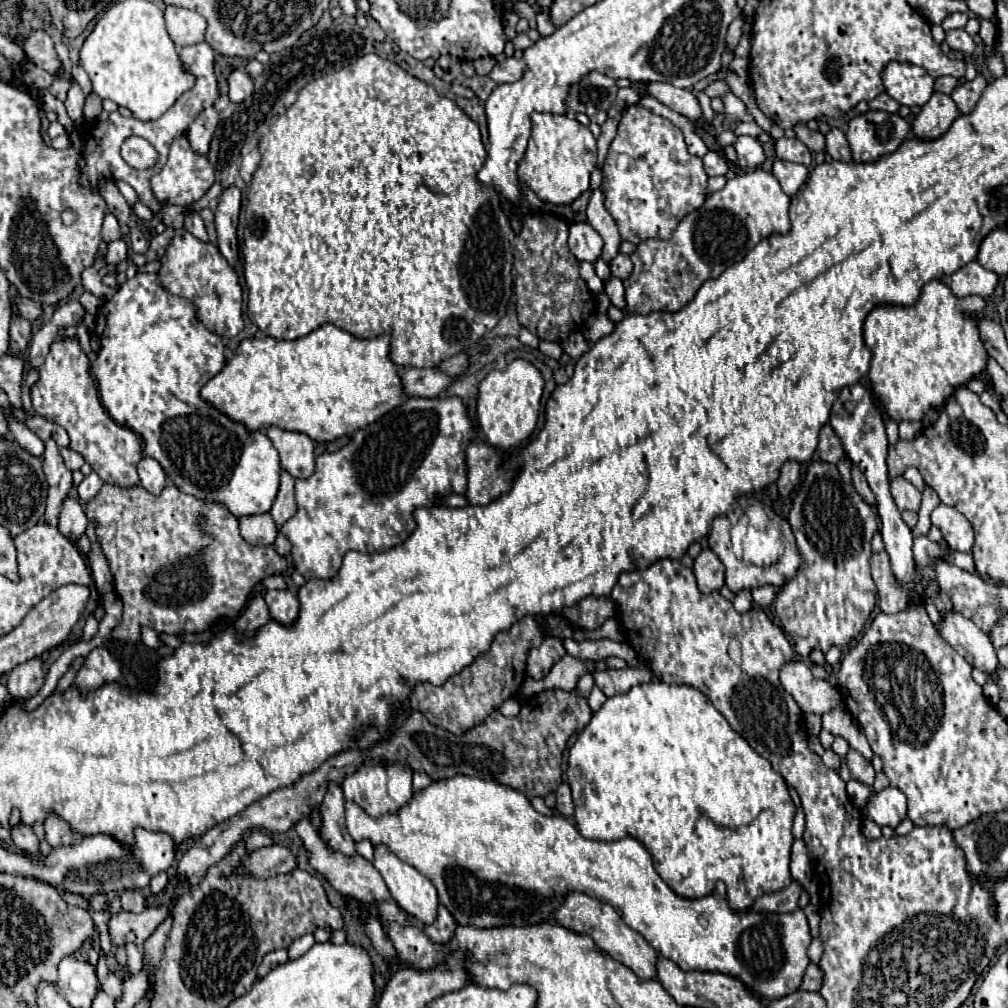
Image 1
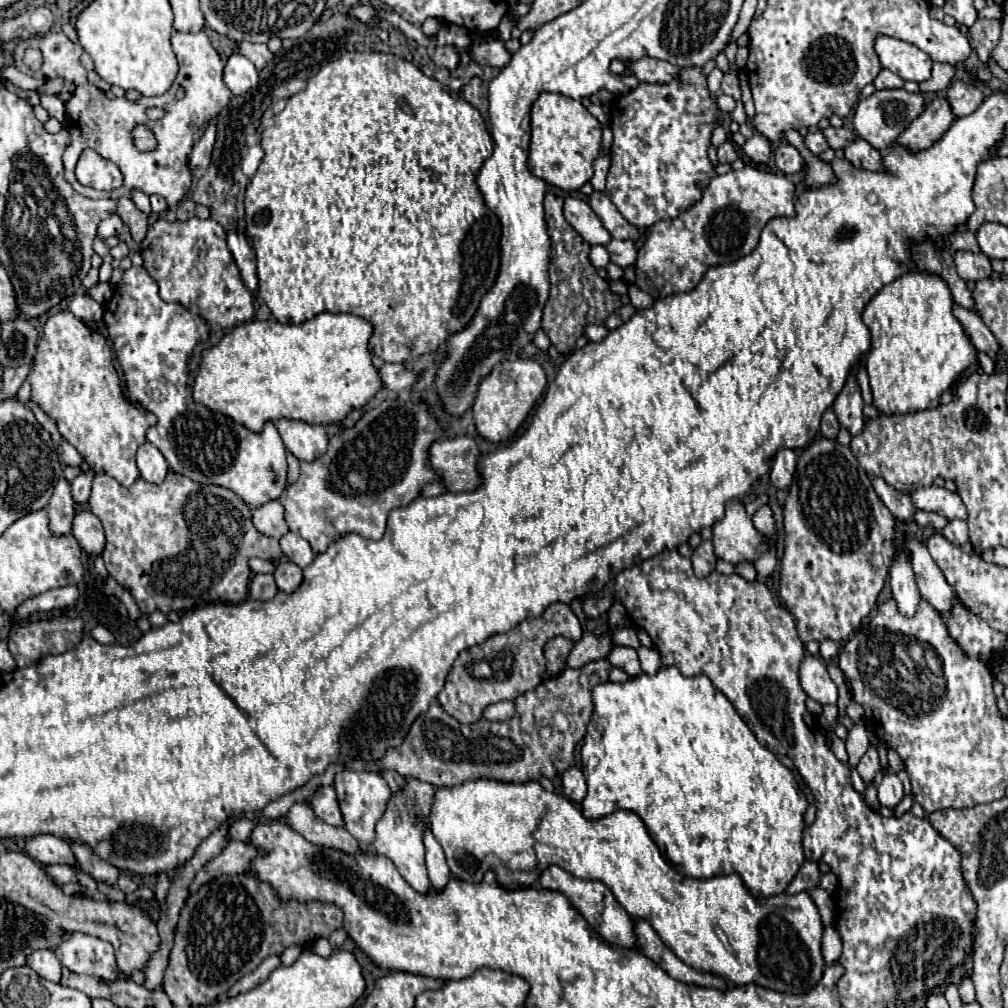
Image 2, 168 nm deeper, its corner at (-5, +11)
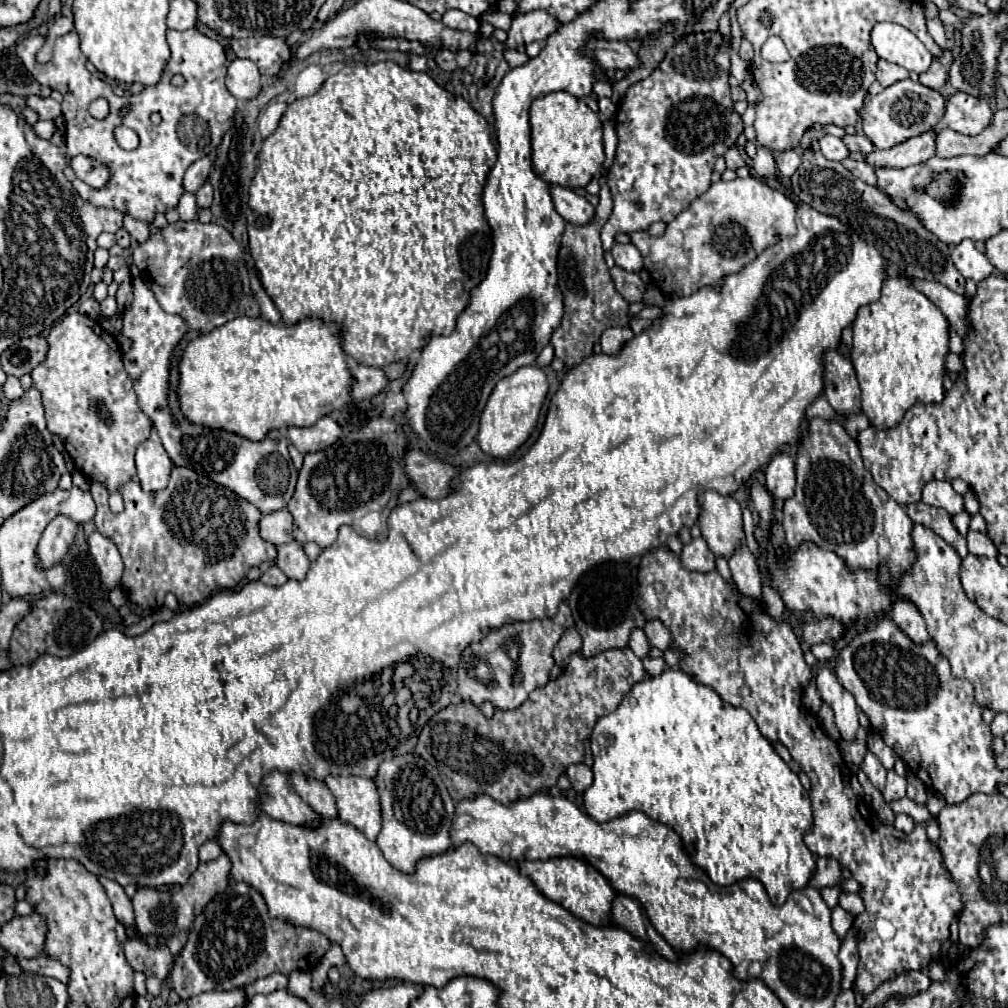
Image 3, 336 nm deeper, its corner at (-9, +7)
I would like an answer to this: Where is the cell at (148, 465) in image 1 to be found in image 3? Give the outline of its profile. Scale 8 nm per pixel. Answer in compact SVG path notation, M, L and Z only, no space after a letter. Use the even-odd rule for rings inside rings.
M155 437L147 439L143 445L139 445L135 463L137 463L139 483L145 491L159 491L159 489L167 487L173 463L167 457L163 445Z

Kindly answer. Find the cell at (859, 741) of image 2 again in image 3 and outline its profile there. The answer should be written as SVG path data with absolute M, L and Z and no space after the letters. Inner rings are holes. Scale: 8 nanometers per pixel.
M819 667L815 671L815 685L821 699L835 711L835 723L839 727L841 738L845 741L855 741L859 721L857 721L857 705L851 693L847 693L843 685L839 685L835 673L827 667Z

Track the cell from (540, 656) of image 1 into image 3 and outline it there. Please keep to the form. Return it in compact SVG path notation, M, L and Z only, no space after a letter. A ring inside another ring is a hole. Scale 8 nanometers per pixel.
M567 629L563 633L563 637L559 639L559 643L555 645L555 649L553 649L555 665L559 665L563 669L567 665L567 661L569 661L569 655L573 655L579 649L581 649L581 637L579 637L577 629Z

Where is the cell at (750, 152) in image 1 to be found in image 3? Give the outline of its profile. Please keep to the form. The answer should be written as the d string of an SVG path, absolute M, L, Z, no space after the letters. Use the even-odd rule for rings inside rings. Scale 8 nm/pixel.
M757 145L757 155L753 157L753 171L759 177L775 177L775 159L773 159L773 151L769 151L767 147Z

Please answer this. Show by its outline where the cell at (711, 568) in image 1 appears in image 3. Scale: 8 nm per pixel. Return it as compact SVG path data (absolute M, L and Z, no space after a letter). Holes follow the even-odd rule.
M703 537L693 539L689 545L683 547L681 561L689 571L699 571L699 573L715 571L715 555L711 553Z

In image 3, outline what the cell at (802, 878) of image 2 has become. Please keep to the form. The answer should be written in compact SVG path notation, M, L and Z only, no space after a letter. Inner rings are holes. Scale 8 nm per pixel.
M817 859L817 869L809 881L811 887L833 887L841 881L841 865L835 859Z

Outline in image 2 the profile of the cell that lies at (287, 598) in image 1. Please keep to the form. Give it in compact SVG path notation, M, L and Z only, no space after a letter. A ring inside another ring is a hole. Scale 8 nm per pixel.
M285 559L277 563L273 575L275 575L277 587L279 587L281 591L285 591L285 593L295 591L295 589L301 585L301 581L303 581L303 577L301 577L301 567L295 565L295 563L291 563L291 561L285 561Z

